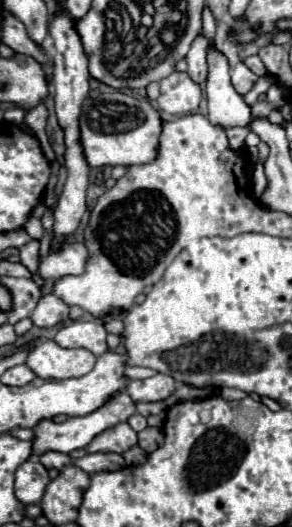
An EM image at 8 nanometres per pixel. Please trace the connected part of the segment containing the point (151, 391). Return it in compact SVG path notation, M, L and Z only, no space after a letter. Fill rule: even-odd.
M157 373L143 381L131 381L125 391L133 401L163 401L175 393L175 381L169 375Z

